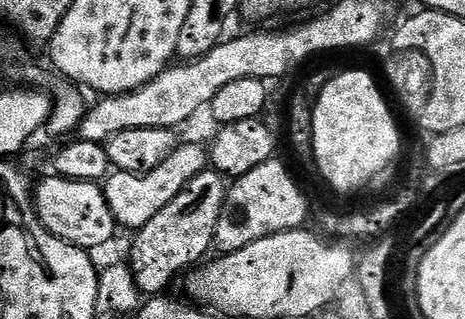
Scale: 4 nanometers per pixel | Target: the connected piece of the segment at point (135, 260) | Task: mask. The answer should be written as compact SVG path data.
M208 167L202 173L198 173L183 188L181 195L177 195L177 199L173 199L173 203L165 203L165 207L161 207L161 211L157 211L157 215L153 215L153 219L149 219L149 223L145 223L145 227L137 230L134 234L135 242L131 245L131 269L129 269L129 273L135 278L137 286L144 296L152 297L164 294L167 291L166 288L173 284L179 276L182 278L188 271L194 270L208 256L206 253L212 252L217 223L221 219L221 213L227 202L228 188L228 182L223 174Z

